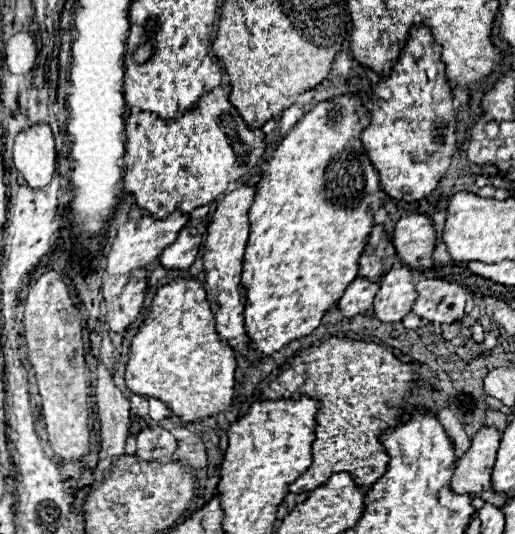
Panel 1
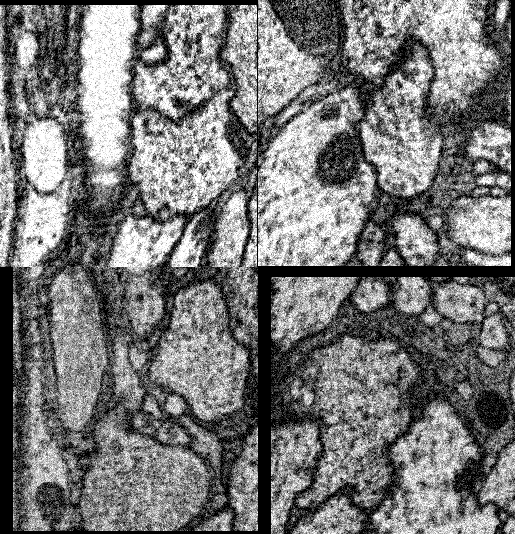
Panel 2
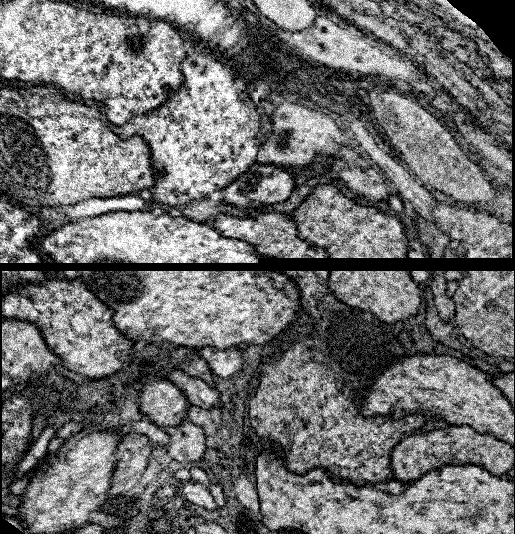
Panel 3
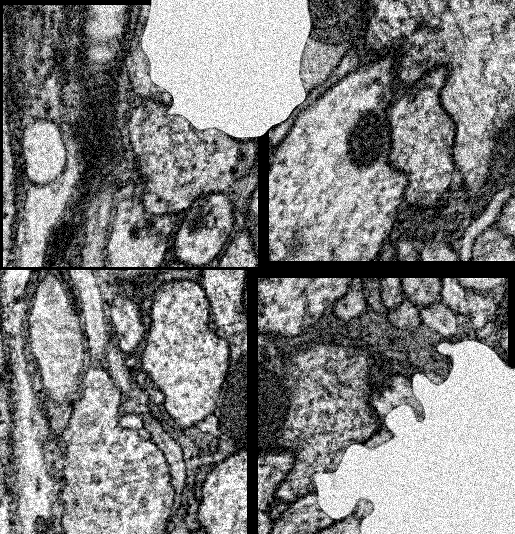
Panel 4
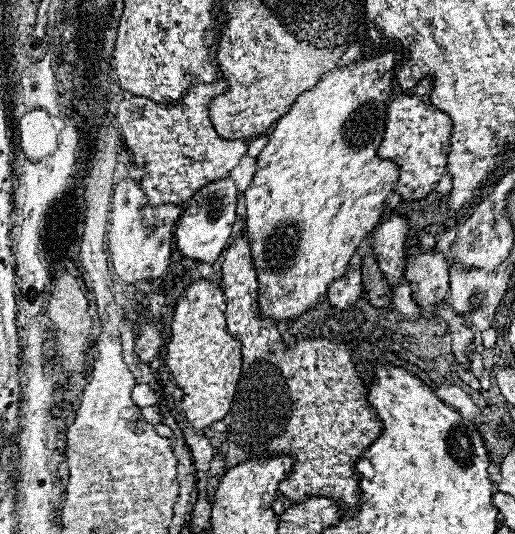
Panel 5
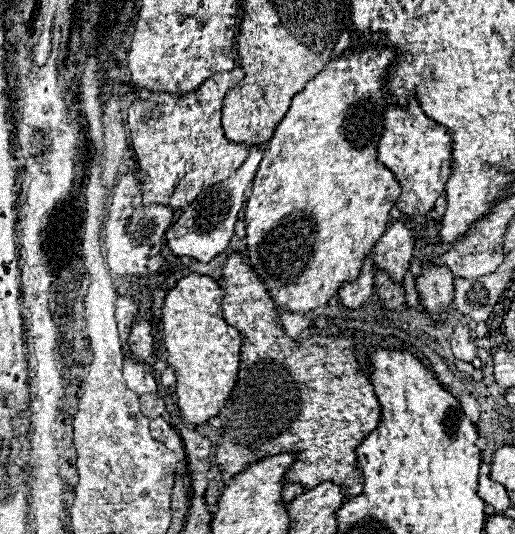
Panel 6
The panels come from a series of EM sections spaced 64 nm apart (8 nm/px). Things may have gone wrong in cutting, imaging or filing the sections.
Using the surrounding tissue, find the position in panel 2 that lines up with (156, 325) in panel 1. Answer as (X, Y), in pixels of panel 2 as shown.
(172, 329)

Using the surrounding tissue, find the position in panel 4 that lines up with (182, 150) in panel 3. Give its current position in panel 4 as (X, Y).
(208, 146)

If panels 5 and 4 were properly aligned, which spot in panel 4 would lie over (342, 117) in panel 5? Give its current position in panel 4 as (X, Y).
(351, 120)

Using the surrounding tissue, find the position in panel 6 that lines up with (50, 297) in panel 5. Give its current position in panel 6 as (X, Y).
(48, 293)

